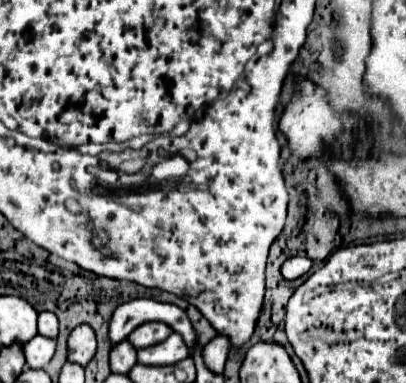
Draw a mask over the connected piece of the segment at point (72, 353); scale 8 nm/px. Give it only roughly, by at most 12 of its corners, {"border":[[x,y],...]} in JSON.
{"border":[[78,325],[68,337],[68,361],[86,367],[96,335]]}

